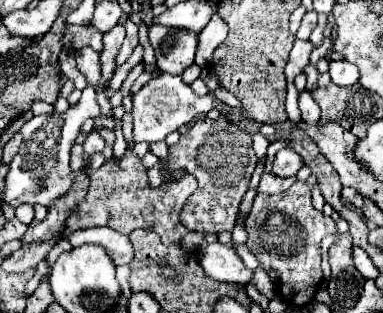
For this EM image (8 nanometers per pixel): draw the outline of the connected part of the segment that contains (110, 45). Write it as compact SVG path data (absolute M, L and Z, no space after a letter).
M114 25L108 33L104 33L104 51L100 53L102 59L102 83L106 83L106 79L110 79L114 75L114 67L116 67L116 55L122 47L124 41L124 25Z

